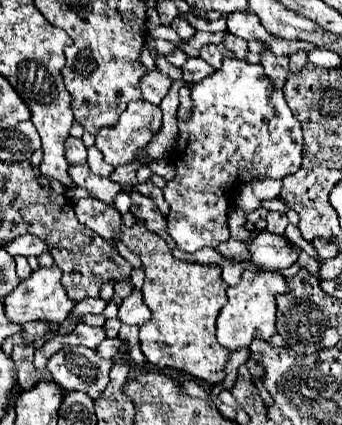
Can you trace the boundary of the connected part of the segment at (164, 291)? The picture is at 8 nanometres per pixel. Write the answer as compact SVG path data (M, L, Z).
M136 222L132 228L122 228L120 240L140 256L144 266L144 286L142 296L144 302L152 308L152 318L140 328L140 346L148 362L156 366L170 366L184 370L196 378L202 378L210 384L220 384L226 378L226 362L230 358L228 350L216 342L216 318L220 308L226 304L226 288L228 284L222 280L222 268L218 264L192 264L176 260L166 246L166 242L152 230L146 228L144 222Z

